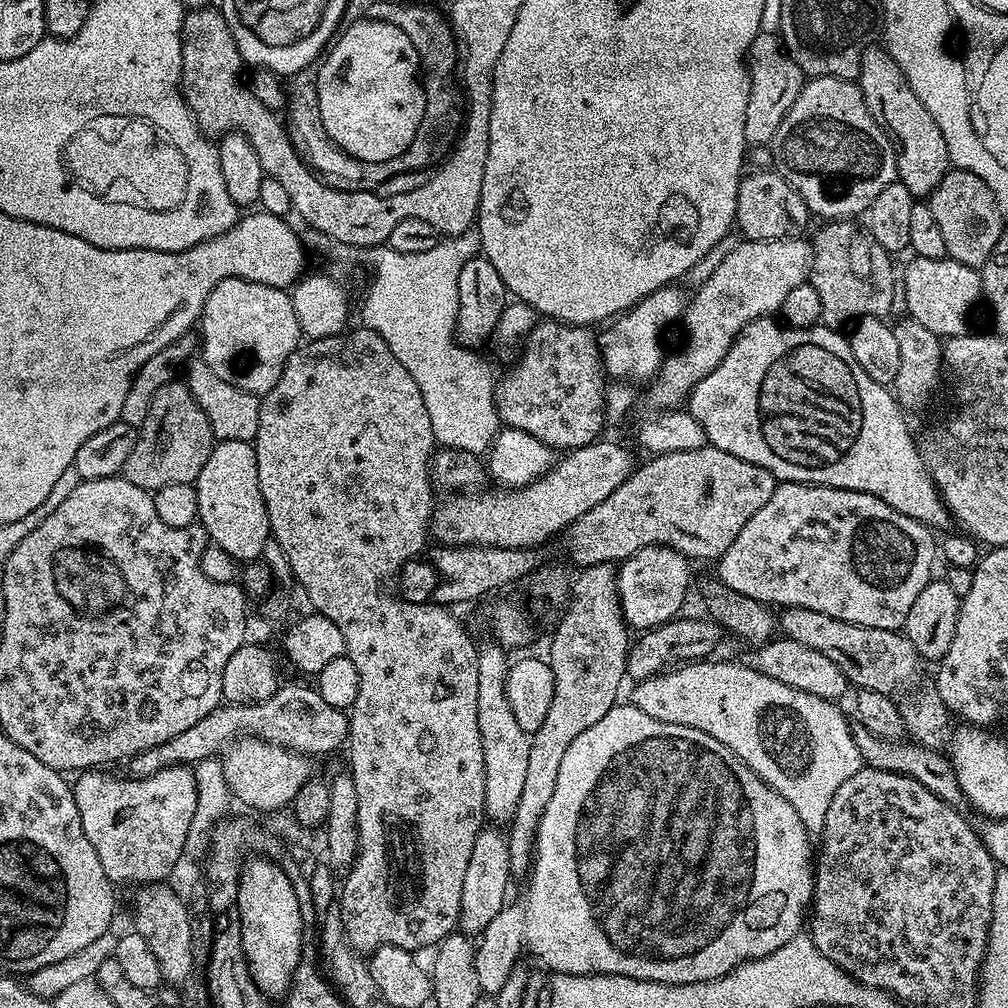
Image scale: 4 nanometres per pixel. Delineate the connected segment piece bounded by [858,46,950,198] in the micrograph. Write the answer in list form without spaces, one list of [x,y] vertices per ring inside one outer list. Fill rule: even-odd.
[[[883,46],[867,48],[862,54],[860,63],[860,79],[862,98],[866,98],[866,106],[870,114],[879,120],[888,139],[896,150],[896,174],[899,183],[910,190],[913,198],[927,198],[942,182],[949,170],[946,142],[942,138],[942,130],[930,118],[926,106],[918,102],[918,94],[910,90],[910,82],[906,82],[906,74],[894,62],[894,58]]]

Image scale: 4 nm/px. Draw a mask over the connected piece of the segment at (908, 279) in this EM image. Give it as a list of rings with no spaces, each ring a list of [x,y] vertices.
[[[916,256],[905,266],[902,283],[906,290],[907,315],[926,326],[926,330],[941,338],[966,336],[973,331],[972,315],[984,295],[977,269],[957,260]]]

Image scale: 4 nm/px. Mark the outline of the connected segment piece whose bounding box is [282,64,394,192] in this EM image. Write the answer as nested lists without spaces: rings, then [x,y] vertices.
[[[307,64],[293,76],[287,77],[282,116],[286,121],[290,142],[305,164],[335,187],[343,188],[346,192],[375,192],[378,186],[382,186],[382,182],[386,182],[386,178],[394,178],[394,173],[388,172],[388,160],[362,162],[362,158],[346,154],[342,146],[328,137],[326,126],[322,126],[322,110],[318,110],[319,73],[320,69],[316,64]]]

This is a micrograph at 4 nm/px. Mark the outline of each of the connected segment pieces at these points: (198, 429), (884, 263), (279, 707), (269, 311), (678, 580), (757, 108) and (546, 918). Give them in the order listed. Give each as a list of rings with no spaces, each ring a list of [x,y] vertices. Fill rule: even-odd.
[[[173,378],[152,395],[146,422],[140,424],[134,450],[130,450],[130,458],[126,458],[122,475],[134,482],[134,486],[142,486],[151,493],[162,490],[162,486],[195,485],[213,447],[210,418],[206,418],[202,406],[194,402],[187,383],[180,381],[179,384],[179,379]]]
[[[833,220],[825,223],[824,228],[816,232],[816,237],[811,237],[812,246],[812,274],[810,282],[814,290],[818,290],[818,298],[822,298],[823,319],[836,326],[844,326],[855,322],[861,316],[887,317],[891,306],[895,302],[894,292],[898,283],[898,276],[892,273],[893,257],[868,232],[867,227],[856,225],[852,220]]]
[[[284,684],[277,687],[270,698],[260,700],[256,704],[229,704],[225,703],[219,708],[210,710],[202,722],[194,722],[190,730],[182,730],[175,738],[170,738],[170,742],[162,742],[162,746],[154,746],[150,750],[142,750],[142,754],[131,756],[126,761],[126,772],[129,777],[149,776],[163,768],[169,768],[175,764],[186,764],[195,766],[202,760],[213,759],[221,751],[222,746],[227,746],[234,740],[242,736],[256,736],[260,740],[265,740],[271,744],[277,744],[283,748],[291,748],[294,752],[303,752],[309,758],[324,756],[327,752],[332,752],[335,748],[343,749],[348,738],[348,712],[343,708],[330,706],[330,702],[322,699],[322,694],[317,692],[315,687],[304,684]]]
[[[237,274],[218,282],[206,298],[198,321],[202,359],[230,386],[263,397],[278,382],[290,354],[300,347],[302,333],[291,295],[285,289],[266,286],[251,278],[243,280],[242,276]]]
[[[666,544],[646,546],[619,565],[616,585],[620,591],[620,610],[629,629],[657,628],[659,624],[675,620],[681,615],[684,595],[688,588],[690,592],[688,567],[688,557]]]
[[[761,32],[754,38],[748,52],[748,73],[750,74],[750,102],[746,102],[745,141],[752,146],[768,146],[782,126],[782,118],[794,106],[798,94],[804,88],[804,71],[790,58],[784,41],[774,32]]]
[[[631,702],[617,703],[609,712],[602,714],[602,718],[598,718],[598,722],[590,726],[590,730],[582,730],[582,734],[578,734],[578,738],[570,742],[562,758],[562,767],[558,769],[558,782],[554,786],[554,794],[550,797],[550,806],[546,806],[546,814],[542,814],[542,822],[536,831],[534,859],[530,869],[530,879],[527,881],[529,882],[528,909],[524,912],[524,936],[528,939],[528,948],[545,964],[543,965],[545,969],[552,968],[553,973],[561,972],[571,976],[629,976],[635,980],[649,980],[659,984],[693,984],[694,982],[721,980],[726,974],[733,972],[739,964],[745,964],[747,960],[762,958],[778,950],[778,946],[786,946],[786,942],[790,942],[790,938],[794,938],[801,931],[800,923],[803,920],[805,923],[806,913],[812,903],[812,890],[816,887],[814,844],[813,841],[811,844],[808,840],[811,840],[810,834],[804,829],[802,818],[798,818],[794,806],[790,806],[790,802],[786,802],[786,798],[779,796],[769,784],[764,784],[758,779],[729,748],[722,746],[722,742],[718,742],[718,738],[710,738],[710,734],[702,730],[694,730],[690,726],[658,722],[658,718],[650,718],[650,714],[646,714]]]

